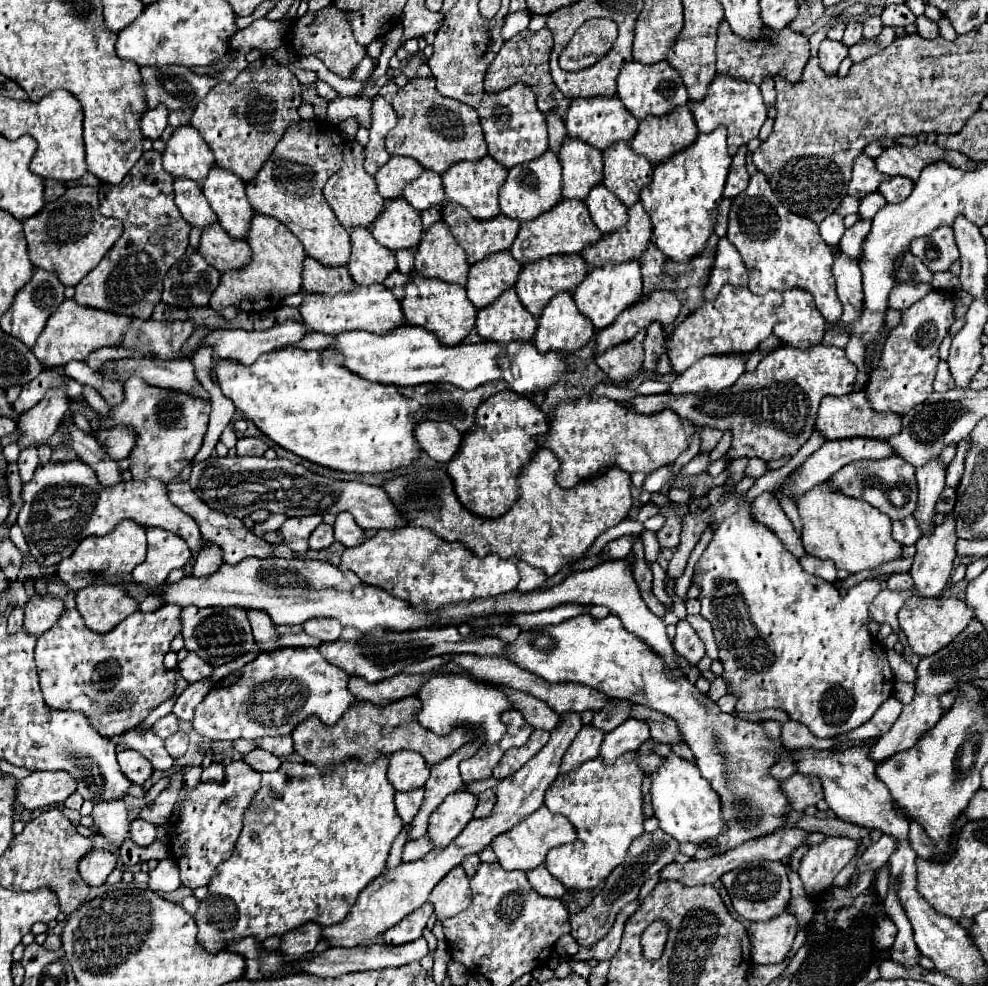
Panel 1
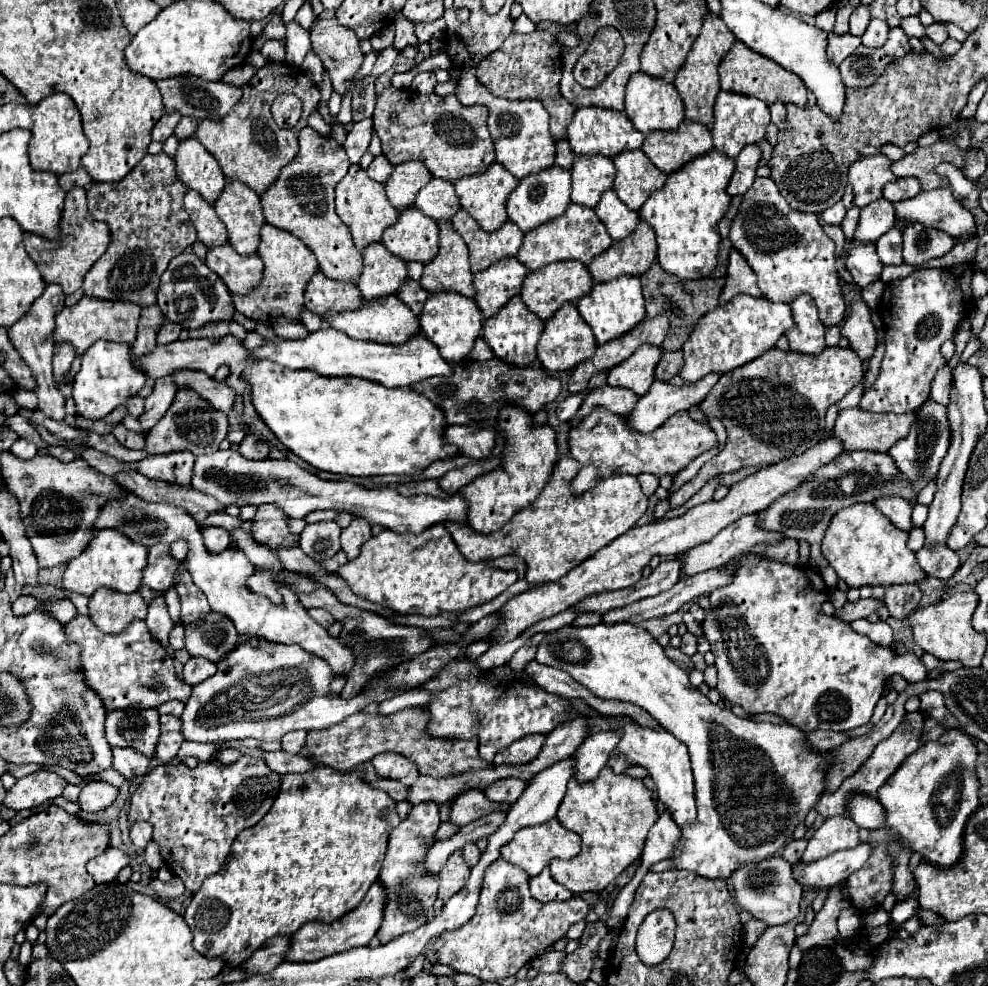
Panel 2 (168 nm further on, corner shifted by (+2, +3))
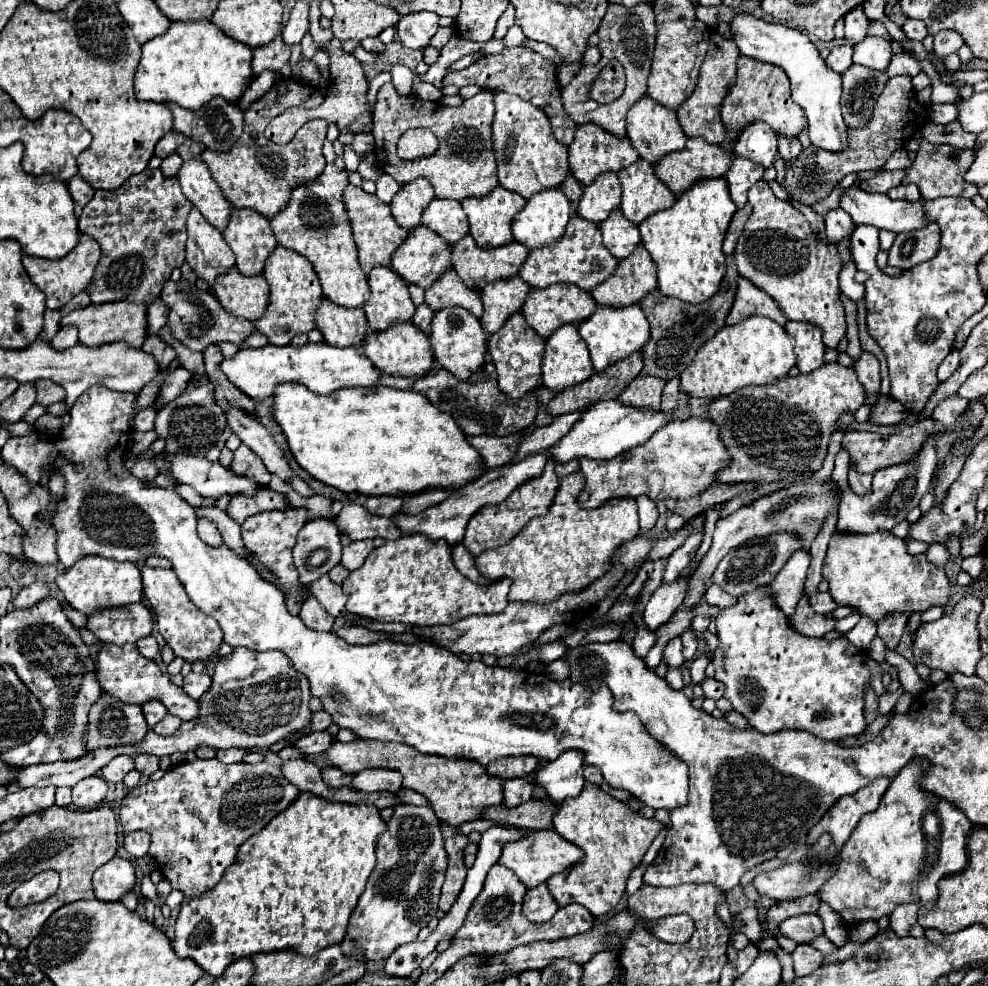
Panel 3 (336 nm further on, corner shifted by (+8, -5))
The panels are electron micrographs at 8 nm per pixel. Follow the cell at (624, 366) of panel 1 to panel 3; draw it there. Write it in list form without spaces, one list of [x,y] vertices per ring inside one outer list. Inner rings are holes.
[[[638,375],[634,377],[618,395],[618,401],[636,409],[660,409],[660,395],[662,387],[666,385],[664,379],[654,375]]]

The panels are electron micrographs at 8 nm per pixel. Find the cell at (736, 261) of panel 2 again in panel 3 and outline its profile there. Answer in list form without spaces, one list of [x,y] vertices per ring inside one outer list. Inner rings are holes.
[[[738,277],[738,289],[736,289],[734,305],[726,317],[726,325],[738,323],[748,315],[764,315],[780,325],[786,325],[784,315],[780,315],[780,309],[776,307],[776,301],[772,301],[764,291],[754,287],[748,279]]]

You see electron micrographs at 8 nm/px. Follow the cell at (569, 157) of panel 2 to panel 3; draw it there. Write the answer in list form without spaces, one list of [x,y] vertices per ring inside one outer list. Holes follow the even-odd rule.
[[[572,173],[566,177],[566,181],[560,185],[560,189],[566,193],[566,197],[572,201],[572,205],[576,205],[578,203],[578,199],[580,199],[580,183],[572,177]]]

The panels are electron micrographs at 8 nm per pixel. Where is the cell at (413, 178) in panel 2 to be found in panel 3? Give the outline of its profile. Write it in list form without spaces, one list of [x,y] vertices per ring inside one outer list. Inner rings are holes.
[[[414,179],[414,181],[402,185],[390,203],[396,223],[404,229],[416,227],[420,223],[420,215],[422,215],[424,207],[432,199],[434,199],[434,191],[426,179]]]

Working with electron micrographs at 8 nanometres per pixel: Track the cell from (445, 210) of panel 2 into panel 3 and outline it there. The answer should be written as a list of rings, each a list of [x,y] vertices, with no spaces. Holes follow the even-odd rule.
[[[434,197],[422,211],[422,223],[450,245],[468,233],[468,219],[460,207],[460,201],[452,199]]]

